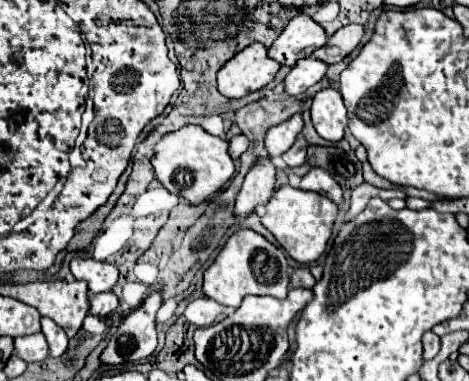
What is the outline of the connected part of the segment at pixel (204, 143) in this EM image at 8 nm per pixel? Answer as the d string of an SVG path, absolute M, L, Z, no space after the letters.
M185 125L179 131L167 133L155 145L155 155L151 159L155 179L159 179L169 193L187 199L191 205L199 205L201 201L209 199L213 193L221 191L233 177L235 165L227 149L229 143L225 139L209 135L199 125Z

